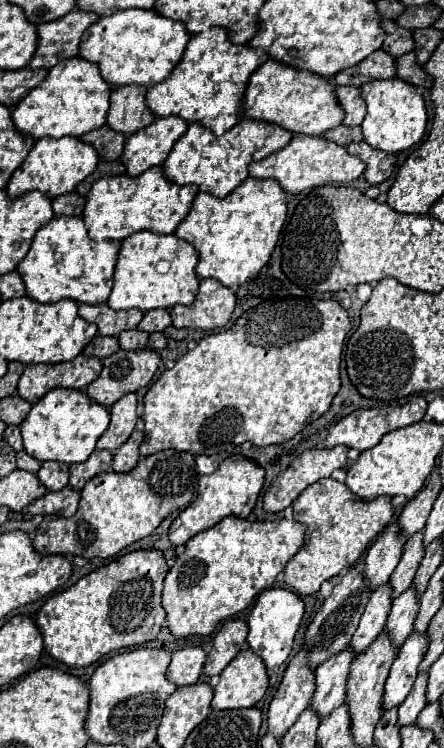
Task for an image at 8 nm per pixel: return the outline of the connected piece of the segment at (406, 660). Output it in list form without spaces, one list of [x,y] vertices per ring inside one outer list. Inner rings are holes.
[[[425,631],[423,633],[411,633],[407,641],[401,645],[399,657],[395,659],[387,685],[385,685],[385,695],[383,695],[383,707],[391,709],[399,703],[405,701],[407,693],[411,691],[419,663],[423,661],[423,655],[427,653],[427,643],[425,641]]]

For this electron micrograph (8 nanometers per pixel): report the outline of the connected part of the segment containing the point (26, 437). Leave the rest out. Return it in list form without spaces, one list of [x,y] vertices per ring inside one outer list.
[[[53,389],[41,401],[37,401],[27,415],[27,419],[19,425],[25,451],[37,461],[59,461],[59,463],[83,463],[95,451],[97,439],[109,427],[109,411],[95,401],[91,401],[81,391],[71,389]]]

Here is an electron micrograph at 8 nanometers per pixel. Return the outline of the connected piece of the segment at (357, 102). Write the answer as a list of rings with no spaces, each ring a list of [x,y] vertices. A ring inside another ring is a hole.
[[[335,85],[335,97],[337,97],[337,103],[341,105],[341,109],[345,111],[343,125],[349,125],[349,127],[361,125],[367,111],[365,111],[365,101],[359,95],[359,89]]]

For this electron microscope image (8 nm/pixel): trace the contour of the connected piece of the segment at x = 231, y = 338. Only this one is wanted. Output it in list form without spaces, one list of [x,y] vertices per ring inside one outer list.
[[[287,297],[245,311],[231,329],[203,337],[195,349],[187,351],[173,369],[165,371],[149,387],[143,399],[141,419],[145,423],[145,439],[139,453],[149,457],[163,449],[177,449],[197,455],[217,455],[245,441],[251,441],[255,447],[289,441],[309,421],[319,419],[337,395],[341,349],[349,329],[347,311],[333,299],[307,301]]]

